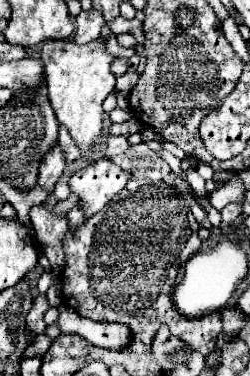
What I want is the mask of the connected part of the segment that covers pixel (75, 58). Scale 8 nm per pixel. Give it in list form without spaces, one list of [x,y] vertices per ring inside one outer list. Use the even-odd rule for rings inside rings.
[[[105,23],[99,41],[91,41],[87,45],[77,45],[69,41],[47,41],[43,45],[41,59],[45,63],[47,85],[51,83],[51,105],[57,115],[57,121],[67,127],[71,139],[81,149],[81,153],[89,153],[95,149],[103,129],[103,109],[101,103],[115,89],[115,75],[111,73],[113,55],[105,49],[105,39],[111,30]]]

